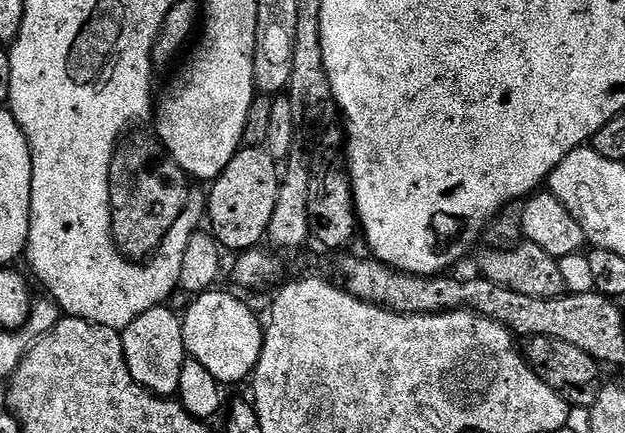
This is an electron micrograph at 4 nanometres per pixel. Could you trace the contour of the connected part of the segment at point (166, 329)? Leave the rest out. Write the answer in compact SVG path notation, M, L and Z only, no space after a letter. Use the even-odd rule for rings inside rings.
M157 305L151 311L143 311L143 315L139 315L139 319L121 333L123 355L127 359L131 379L157 397L173 399L178 396L180 376L187 358L181 323L182 318L177 313L173 314L165 305Z

